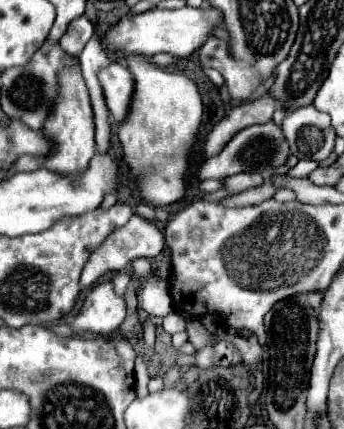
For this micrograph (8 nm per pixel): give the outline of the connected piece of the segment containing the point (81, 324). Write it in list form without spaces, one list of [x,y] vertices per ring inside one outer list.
[[[102,281],[88,293],[80,313],[72,319],[70,327],[78,337],[84,333],[108,335],[122,325],[124,317],[126,303],[114,293],[114,285],[110,281]]]

